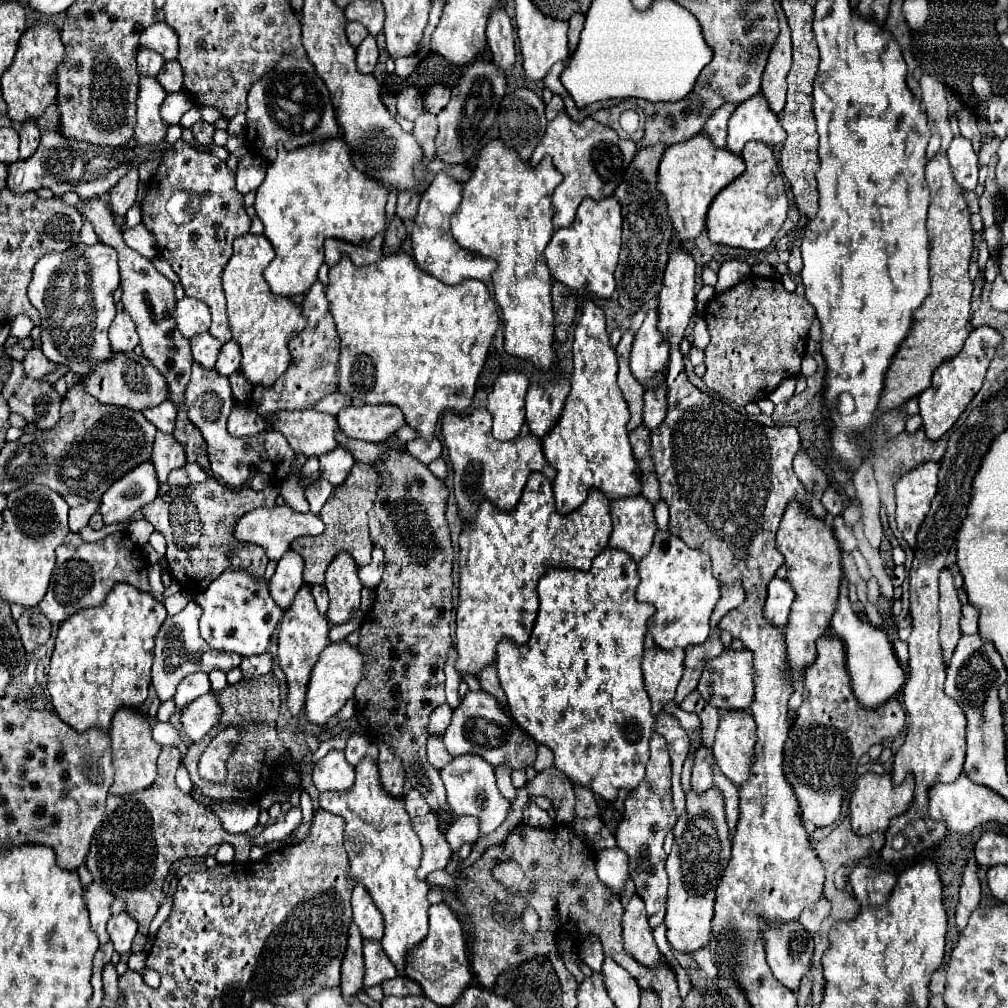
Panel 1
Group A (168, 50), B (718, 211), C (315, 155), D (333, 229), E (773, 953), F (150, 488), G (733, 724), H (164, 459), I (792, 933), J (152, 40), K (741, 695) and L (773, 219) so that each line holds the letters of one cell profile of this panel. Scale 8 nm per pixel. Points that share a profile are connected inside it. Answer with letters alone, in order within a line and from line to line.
A J
B L
C D
E I
F
G
H
K

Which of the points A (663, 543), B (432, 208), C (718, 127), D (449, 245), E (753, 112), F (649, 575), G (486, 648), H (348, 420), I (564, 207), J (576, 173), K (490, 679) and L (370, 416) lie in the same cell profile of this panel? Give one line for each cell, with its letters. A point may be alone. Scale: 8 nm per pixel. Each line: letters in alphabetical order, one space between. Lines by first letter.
A F
B D
C
E
G
H L
I J
K

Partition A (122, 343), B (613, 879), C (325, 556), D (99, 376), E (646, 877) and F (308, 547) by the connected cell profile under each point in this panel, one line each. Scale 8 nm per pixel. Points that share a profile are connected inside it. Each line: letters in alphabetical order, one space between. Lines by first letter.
A
B
C F
D
E

